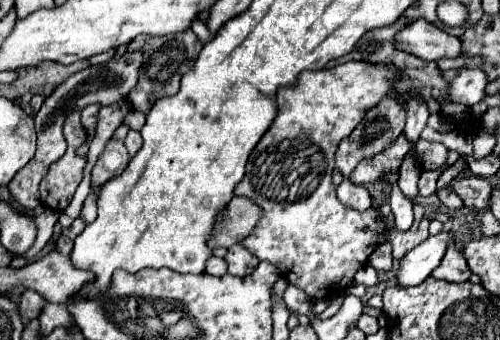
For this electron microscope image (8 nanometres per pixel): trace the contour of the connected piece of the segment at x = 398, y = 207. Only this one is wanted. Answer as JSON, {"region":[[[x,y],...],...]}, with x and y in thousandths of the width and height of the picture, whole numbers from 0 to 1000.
{"region":[[[772,515],[772,526],[780,532],[782,579],[780,606],[790,641],[790,679],[780,682],[782,697],[790,682],[814,679],[828,650],[826,600],[810,582],[796,550],[796,515]]]}

